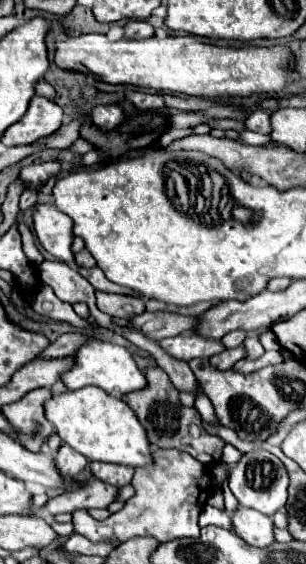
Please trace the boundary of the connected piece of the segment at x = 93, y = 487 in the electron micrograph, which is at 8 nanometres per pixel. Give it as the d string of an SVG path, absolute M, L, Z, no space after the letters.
M88 481L84 487L66 491L54 499L48 501L46 509L56 515L56 513L72 513L76 509L90 509L90 507L108 507L114 499L118 497L118 487L106 485L104 481Z

